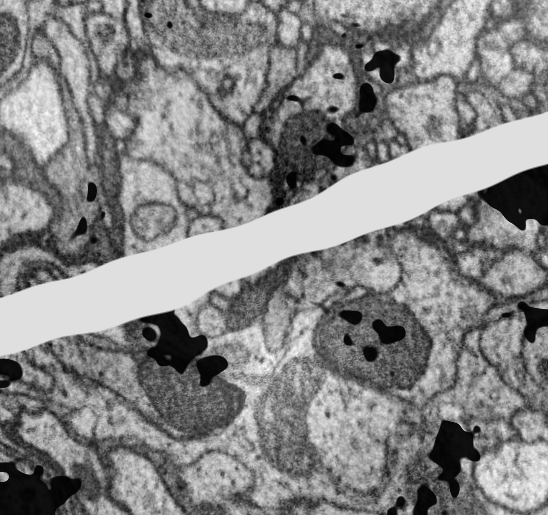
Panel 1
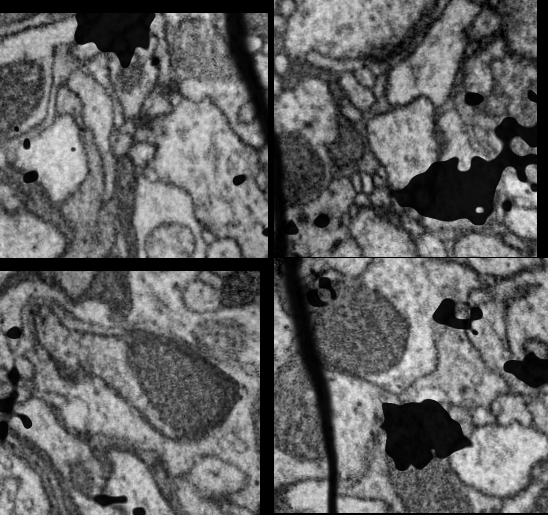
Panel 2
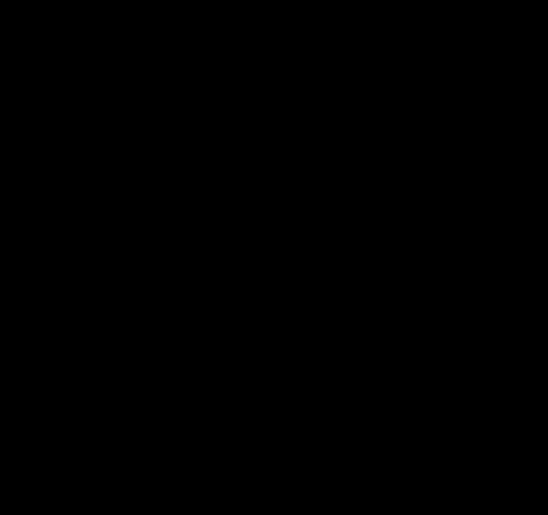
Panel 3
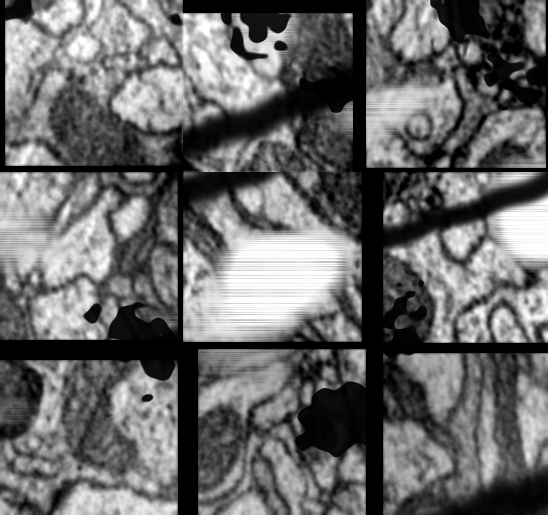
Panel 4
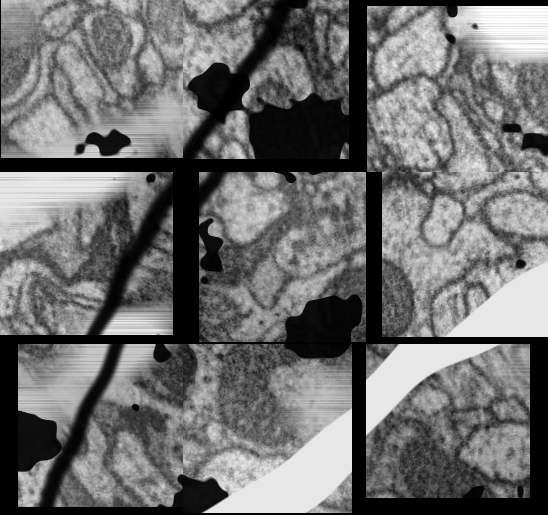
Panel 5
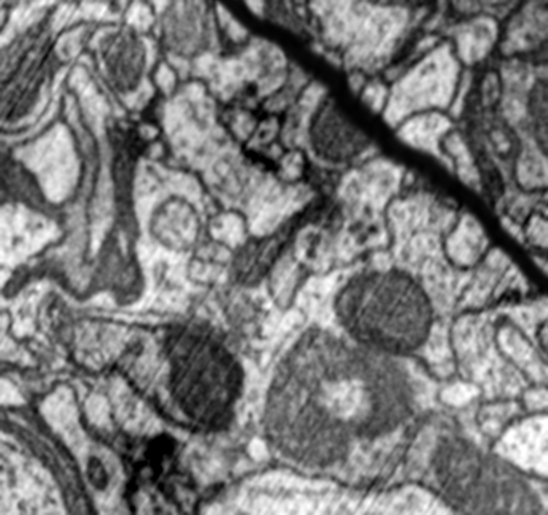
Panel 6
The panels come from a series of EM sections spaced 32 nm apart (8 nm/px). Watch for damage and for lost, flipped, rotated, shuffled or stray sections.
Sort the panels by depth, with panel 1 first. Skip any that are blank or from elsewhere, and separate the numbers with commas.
1, 2, 4, 5, 6

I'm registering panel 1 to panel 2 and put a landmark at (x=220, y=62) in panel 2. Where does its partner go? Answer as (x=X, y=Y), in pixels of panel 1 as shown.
(x=192, y=36)

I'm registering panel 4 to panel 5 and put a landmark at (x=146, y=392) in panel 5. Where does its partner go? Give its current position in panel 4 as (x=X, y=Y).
(x=325, y=225)

